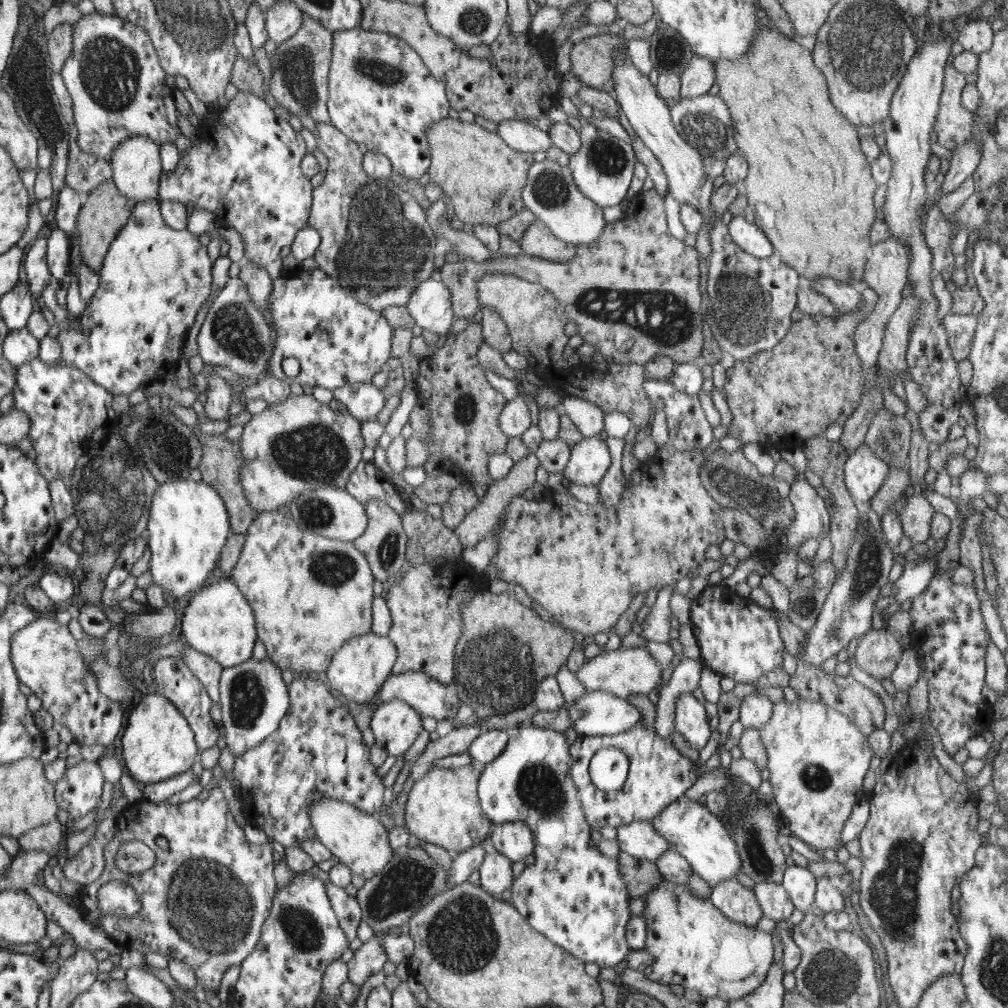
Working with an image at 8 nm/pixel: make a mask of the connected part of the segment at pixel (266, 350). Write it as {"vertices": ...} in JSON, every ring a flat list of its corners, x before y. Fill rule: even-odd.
{"vertices":[[230,277,224,289,216,294,200,326,198,354,205,364,224,365,240,376,259,376,266,372,274,350,270,334,272,329,262,311,252,303,246,283,240,277]]}

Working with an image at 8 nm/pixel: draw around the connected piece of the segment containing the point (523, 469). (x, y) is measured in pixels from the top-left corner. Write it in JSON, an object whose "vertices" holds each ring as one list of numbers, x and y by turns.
{"vertices":[[531,450,522,460,516,461,513,464,511,471,502,478,502,480,495,481,493,484,489,485,483,500,453,529,463,549,474,548,474,546,478,545,478,543,486,537,486,534,495,528,496,524,499,524,499,520,501,520,501,516,505,514,505,509,510,504,510,501,522,496,524,491,535,483,536,470,538,470,538,466,540,465,540,461,534,454,534,450]]}

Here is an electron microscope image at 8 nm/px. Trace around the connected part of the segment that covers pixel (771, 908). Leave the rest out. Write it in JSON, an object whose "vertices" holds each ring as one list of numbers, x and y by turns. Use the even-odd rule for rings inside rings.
{"vertices":[[756,884,753,891,757,894,764,916,776,921,786,921,794,912,795,906,780,884]]}

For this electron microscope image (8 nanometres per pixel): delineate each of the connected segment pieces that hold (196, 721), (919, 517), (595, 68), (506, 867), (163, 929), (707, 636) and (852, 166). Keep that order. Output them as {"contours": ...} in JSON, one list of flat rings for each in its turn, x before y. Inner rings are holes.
{"contours":[[[162,657,153,665,155,672,155,682,157,690,167,699,170,699,193,729,193,734,197,736,198,747,202,751,216,746,219,736,220,726,214,722,210,715,212,701,204,689,200,680,188,669,188,665,182,658]],[[921,483,911,489,907,504,899,514,903,534,910,537,912,544,924,543,931,535,931,522,935,510,922,490,925,487]],[[603,33,591,37,585,37,580,42,573,44,570,50,570,71,586,86,591,86,596,90,613,90,616,86,614,71,617,70,618,53,624,53,624,58,628,56,626,42,623,35,613,33]],[[488,852,477,868,480,886,495,897,508,890,512,885,512,861,501,852]],[[214,788,210,791,210,797,206,798,206,800,197,800,194,799,190,802,182,802,181,804,167,804,167,803,152,803,151,801,147,801,146,799,141,799,140,801,136,801,135,803,128,805,120,812,117,816,115,822,117,823,118,832,117,836,113,838,110,847,105,848,106,855,106,871,98,878,97,881,92,882,90,885,82,885,81,889,78,893,78,898,80,902,80,911,82,916,89,921,94,923,99,916,98,910,98,900,96,900,96,890,100,888,100,886,104,885,104,882,108,883,108,873,114,871,114,855,117,851,117,848,120,843,128,841,142,841,146,843,152,850,154,850,156,857,156,862,152,868,144,871,144,873,138,873,138,876,132,876,130,873,130,886,134,888,134,890,139,894,140,900,142,901,142,907,132,918,130,917,102,917,100,916,100,924,103,926,103,929,107,932,107,935,110,939,112,939,119,947,122,947,126,950,134,949,139,950,142,954,146,954,147,952,158,952,158,954,162,954,165,956,167,960,182,961,183,963,188,963,192,970,194,970,196,975,197,984,203,984,204,988,214,987,218,988,218,984,220,984,220,980,222,980,222,976,224,976,224,972,230,968,230,966,236,966,236,964,241,964,242,960,245,960,246,957,249,956,250,953,253,952,254,949,257,948,258,938,260,936,260,930,264,928,264,924,266,920,269,918,270,914,270,906,272,904,272,898,275,898,274,894,276,892,276,880,274,880,274,874,272,874,272,870,274,870,274,862,272,862,272,848,270,848,270,843,263,843,262,845,257,845,254,843,246,842,246,838,244,838,244,832,236,826,236,822,234,818,232,818,231,811,228,810,228,806,226,806,226,800,224,800,224,793,222,790],[156,838,166,838,168,840,168,849,163,850,158,847,156,844]],[[729,582,708,585,698,596,691,599,690,625,694,636,697,638,702,660,706,668,719,673,721,676,730,677,736,683,753,683,759,681,760,676,766,672,776,672,776,668,783,668,784,644,780,638,780,624,778,614,772,607,762,608,750,598,741,597,735,593,734,586]],[[762,25,757,32,757,37,753,40,753,45,749,46,749,52,744,58,738,58,738,62,730,60,716,60,718,94,728,102,729,110,732,111,732,119,736,125,736,139,738,146,736,149,745,157,748,163,748,172,741,182,741,190,746,195,747,203,754,212,755,223,768,235,770,242,777,254,782,254,782,261,786,265,798,270,798,275,805,279,805,282,812,282,818,278,832,278,838,282,846,282,848,286,855,287,859,291,865,287,864,278,866,262,871,256,872,242,869,240,869,230,877,219,878,209,874,204,874,193,877,183,871,173,871,163,861,149,861,140,853,124,842,118,842,114,832,106,829,97,827,80,822,71,814,65,813,56,810,50,802,47,794,39,782,34,776,27]]]}

